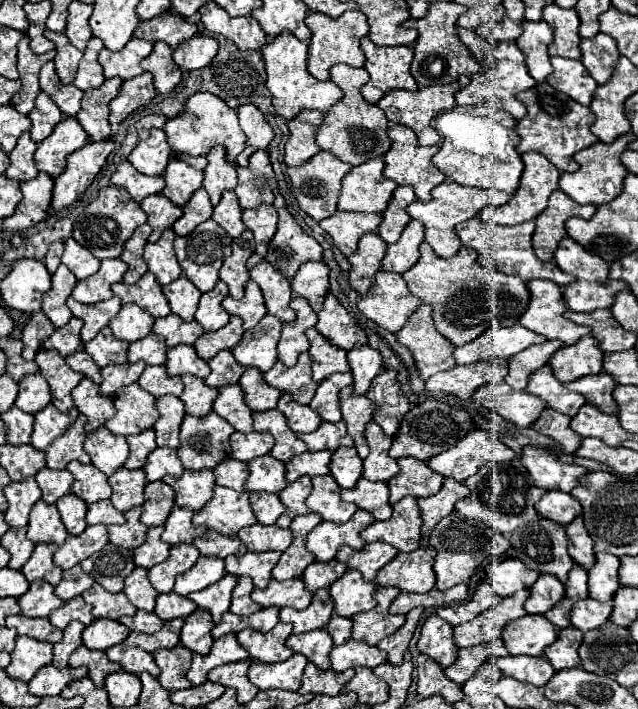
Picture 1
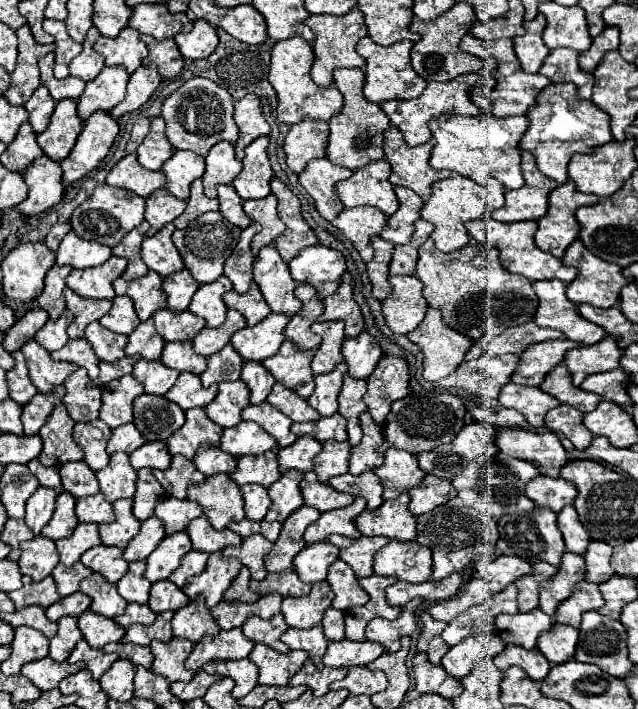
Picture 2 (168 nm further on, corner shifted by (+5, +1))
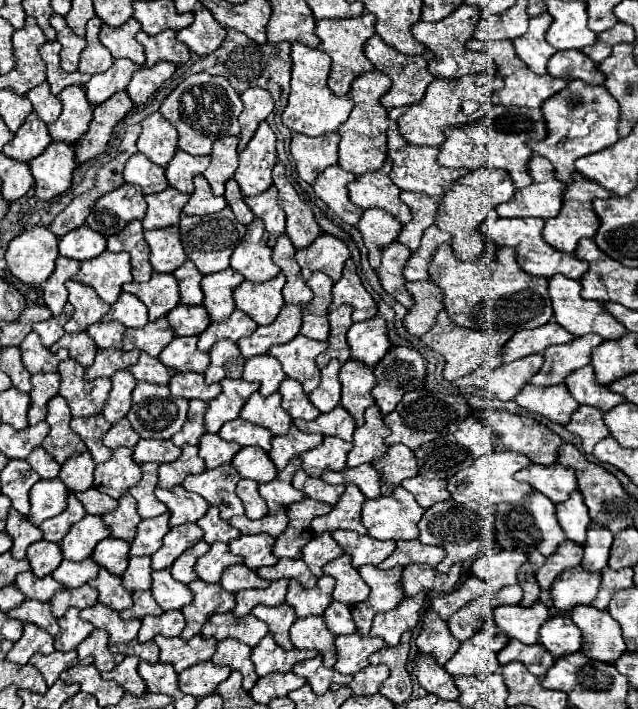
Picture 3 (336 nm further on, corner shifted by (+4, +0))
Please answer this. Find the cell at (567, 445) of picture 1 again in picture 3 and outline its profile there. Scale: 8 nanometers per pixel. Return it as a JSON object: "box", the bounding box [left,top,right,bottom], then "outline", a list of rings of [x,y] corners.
{"box":[565,405,609,453],"outline":[[[581,405],[573,413],[573,417],[565,429],[581,439],[585,453],[591,453],[593,447],[597,445],[597,441],[601,441],[603,437],[609,435],[609,431],[603,423],[603,413],[595,407],[587,407],[587,405]]]}

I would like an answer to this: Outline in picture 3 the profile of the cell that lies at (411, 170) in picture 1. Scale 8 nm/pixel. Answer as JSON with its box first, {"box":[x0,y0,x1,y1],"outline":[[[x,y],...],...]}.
{"box":[387,129,467,197],"outline":[[[397,129],[387,131],[387,155],[393,161],[391,179],[395,181],[395,185],[401,191],[413,191],[413,193],[425,193],[429,197],[441,197],[455,179],[459,179],[461,175],[467,173],[465,169],[449,169],[449,167],[437,165],[437,153],[439,153],[439,147],[409,145],[401,137],[401,133],[397,133]]]}

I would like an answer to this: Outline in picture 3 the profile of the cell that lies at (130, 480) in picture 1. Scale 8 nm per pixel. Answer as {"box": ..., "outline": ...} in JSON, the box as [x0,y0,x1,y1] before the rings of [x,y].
{"box":[93,447,141,499],"outline":[[[129,447],[113,451],[113,457],[109,461],[95,467],[93,487],[113,499],[119,499],[133,485],[137,485],[141,481],[141,467],[131,459],[131,455],[133,453]]]}

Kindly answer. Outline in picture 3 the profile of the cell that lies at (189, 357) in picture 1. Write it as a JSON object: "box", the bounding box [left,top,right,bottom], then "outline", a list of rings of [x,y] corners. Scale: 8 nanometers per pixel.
{"box":[159,337,209,373],"outline":[[[175,337],[169,347],[159,353],[159,361],[173,367],[175,371],[205,373],[209,355],[197,349],[197,337]]]}

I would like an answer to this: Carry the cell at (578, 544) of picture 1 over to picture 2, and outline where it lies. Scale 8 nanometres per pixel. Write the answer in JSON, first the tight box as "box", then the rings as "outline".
{"box":[558,506,590,554],"outline":[[[564,506],[562,508],[562,512],[558,514],[558,530],[564,536],[566,550],[576,552],[576,554],[584,554],[586,552],[590,536],[584,530],[584,526],[580,524],[578,512],[574,510],[574,506]]]}

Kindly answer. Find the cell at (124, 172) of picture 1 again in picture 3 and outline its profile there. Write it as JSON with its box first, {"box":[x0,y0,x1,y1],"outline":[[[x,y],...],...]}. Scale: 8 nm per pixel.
{"box":[123,153,169,193],"outline":[[[135,153],[123,171],[123,177],[127,183],[139,185],[143,189],[143,193],[157,193],[163,191],[165,187],[169,187],[167,177],[165,177],[165,169],[151,163],[143,153]]]}

